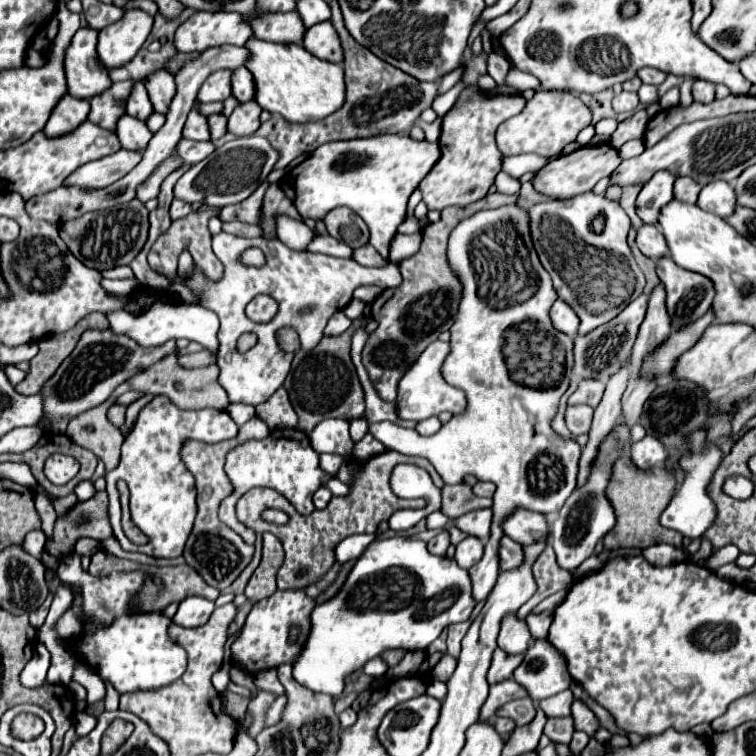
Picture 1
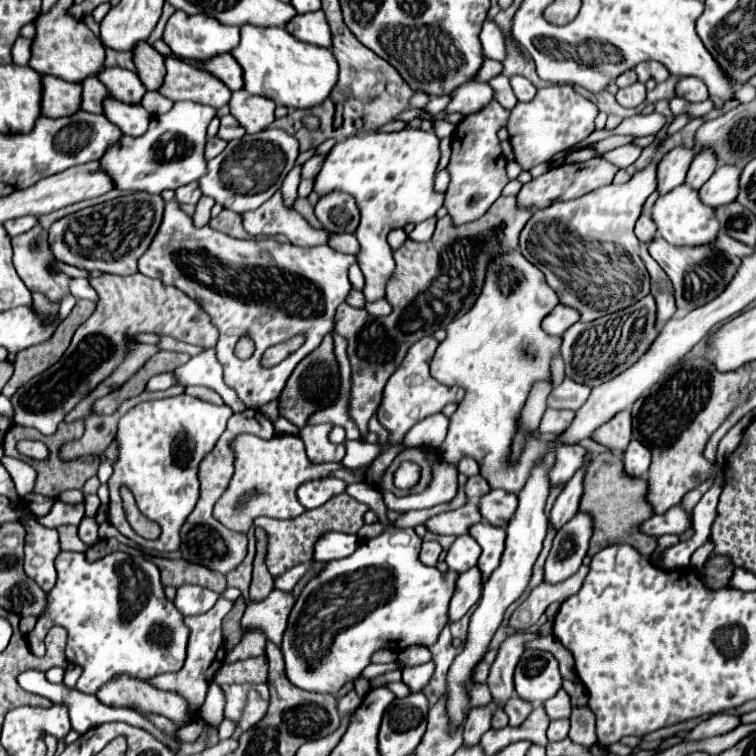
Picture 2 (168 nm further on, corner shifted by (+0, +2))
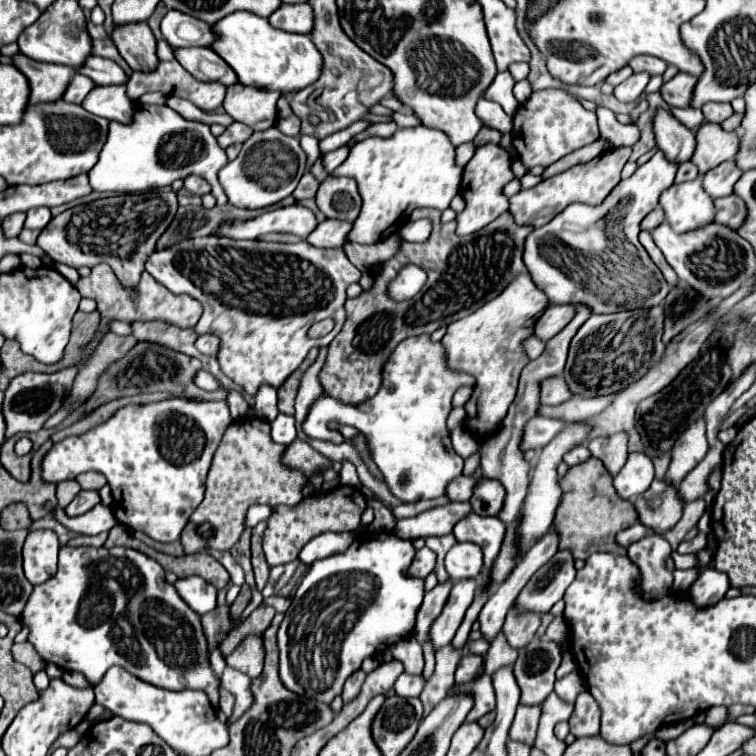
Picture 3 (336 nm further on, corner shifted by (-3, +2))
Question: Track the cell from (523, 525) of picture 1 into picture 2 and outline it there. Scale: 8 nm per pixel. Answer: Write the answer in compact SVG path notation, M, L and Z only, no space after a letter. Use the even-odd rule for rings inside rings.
M503 489L489 491L487 495L481 497L481 503L479 503L483 519L487 523L491 523L495 527L503 527L503 529L511 521L511 515L515 515L515 507L517 507L517 495L505 493Z

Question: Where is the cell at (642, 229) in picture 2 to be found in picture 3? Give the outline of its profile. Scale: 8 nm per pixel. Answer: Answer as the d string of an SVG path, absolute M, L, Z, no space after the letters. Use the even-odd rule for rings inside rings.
M656 207L654 211L650 211L650 213L642 219L642 229L646 229L646 231L654 231L662 221L664 221L662 209L660 209L660 207Z

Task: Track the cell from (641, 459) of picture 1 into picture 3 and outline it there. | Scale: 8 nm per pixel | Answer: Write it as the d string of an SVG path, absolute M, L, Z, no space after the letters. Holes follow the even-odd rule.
M632 453L628 455L628 461L622 467L622 471L614 477L614 489L620 499L632 501L638 495L642 495L652 481L654 481L654 465L650 457L644 453Z

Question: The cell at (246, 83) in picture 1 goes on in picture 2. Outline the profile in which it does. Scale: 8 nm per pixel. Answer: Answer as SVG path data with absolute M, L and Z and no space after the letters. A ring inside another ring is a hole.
M229 53L207 59L203 63L203 71L209 71L215 77L219 77L231 91L243 89L243 69L239 67L239 63L235 59L231 59Z

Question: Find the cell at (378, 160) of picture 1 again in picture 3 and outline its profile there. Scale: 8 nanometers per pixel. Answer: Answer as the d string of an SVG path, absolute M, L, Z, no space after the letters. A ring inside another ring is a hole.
M422 125L398 129L388 139L372 137L358 141L334 175L354 177L358 183L362 206L348 241L366 245L396 233L396 229L408 219L410 211L418 207L448 209L450 201L458 195L458 183L462 181L462 169L454 163L454 145L450 143L450 137L444 131Z

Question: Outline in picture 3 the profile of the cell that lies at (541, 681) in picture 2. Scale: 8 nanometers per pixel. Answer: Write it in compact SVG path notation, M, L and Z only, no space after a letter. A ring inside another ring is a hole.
M532 639L526 647L518 649L518 659L512 669L520 687L522 705L542 705L554 691L554 673L560 659L562 649L550 639Z

